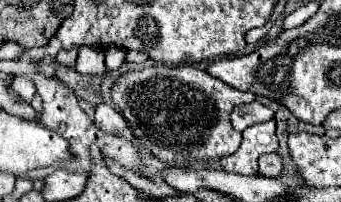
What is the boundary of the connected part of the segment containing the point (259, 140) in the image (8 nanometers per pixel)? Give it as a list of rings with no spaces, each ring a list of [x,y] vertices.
[[[275,119],[251,125],[243,131],[243,143],[241,147],[221,159],[221,167],[229,173],[239,175],[257,175],[257,159],[263,153],[275,153],[279,147],[277,135],[275,135]]]

